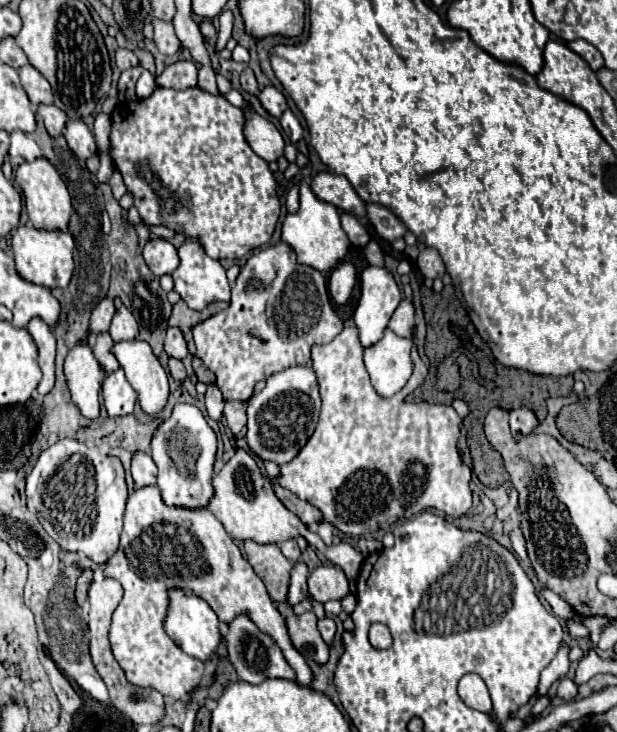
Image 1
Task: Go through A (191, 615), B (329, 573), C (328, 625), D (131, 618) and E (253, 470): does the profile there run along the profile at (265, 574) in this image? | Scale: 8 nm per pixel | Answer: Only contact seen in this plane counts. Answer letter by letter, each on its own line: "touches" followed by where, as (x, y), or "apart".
A: apart
B: apart
C: apart
D: touches (260, 579)
E: touches (261, 543)

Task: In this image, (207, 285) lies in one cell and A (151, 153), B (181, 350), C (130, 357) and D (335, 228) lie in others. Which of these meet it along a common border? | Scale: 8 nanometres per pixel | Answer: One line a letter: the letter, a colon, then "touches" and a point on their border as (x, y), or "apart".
A: touches (203, 247)
B: apart
C: apart
D: apart

